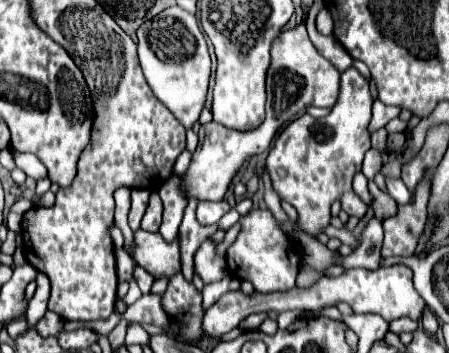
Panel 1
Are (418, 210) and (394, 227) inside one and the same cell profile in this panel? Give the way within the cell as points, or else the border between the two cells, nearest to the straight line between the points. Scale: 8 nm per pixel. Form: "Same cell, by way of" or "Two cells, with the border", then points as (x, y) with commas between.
Same cell, by way of (405, 219)

